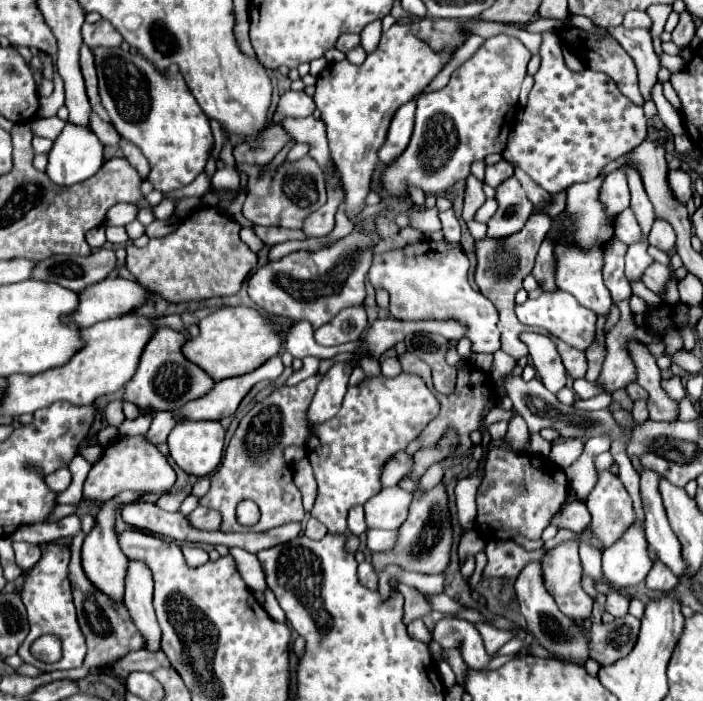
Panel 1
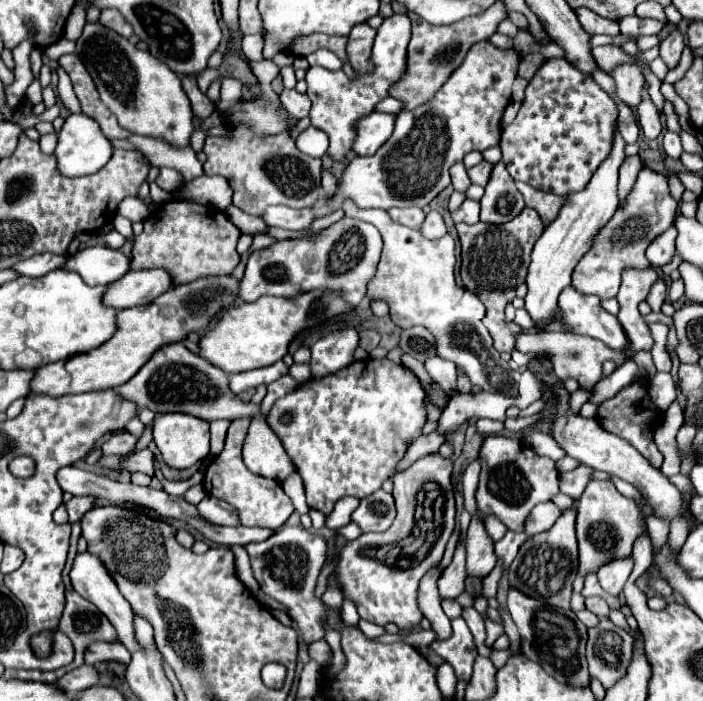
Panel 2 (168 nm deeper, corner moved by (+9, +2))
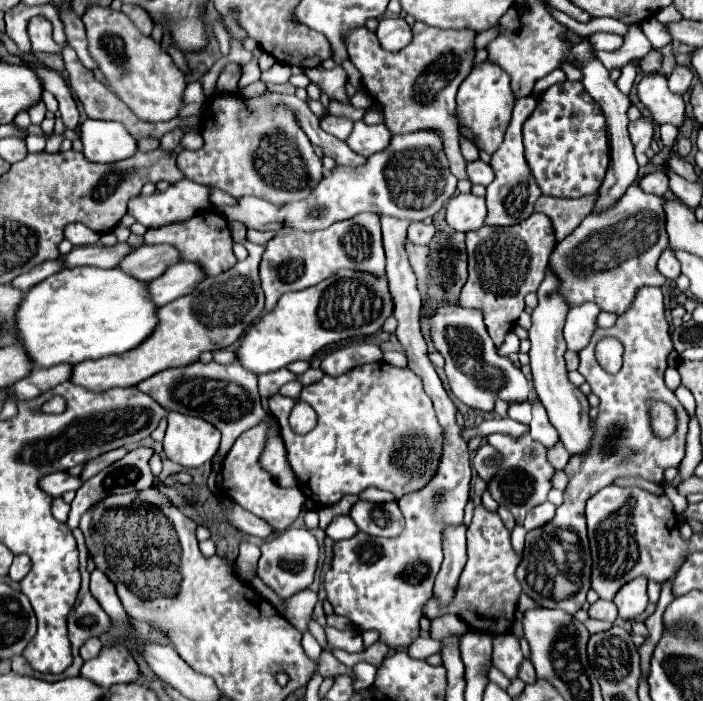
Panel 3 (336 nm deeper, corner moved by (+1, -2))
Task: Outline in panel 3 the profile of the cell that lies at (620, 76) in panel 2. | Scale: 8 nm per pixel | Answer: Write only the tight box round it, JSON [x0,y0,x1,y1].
[637,72,685,128]

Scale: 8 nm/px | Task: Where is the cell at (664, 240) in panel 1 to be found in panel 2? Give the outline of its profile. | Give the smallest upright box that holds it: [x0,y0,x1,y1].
[647,226,675,268]

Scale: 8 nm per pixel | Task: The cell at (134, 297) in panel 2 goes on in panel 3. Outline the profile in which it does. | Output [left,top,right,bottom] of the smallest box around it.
[147,262,205,306]

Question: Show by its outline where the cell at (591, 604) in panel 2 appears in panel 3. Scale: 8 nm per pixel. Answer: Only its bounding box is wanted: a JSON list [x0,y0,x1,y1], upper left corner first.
[589,600,617,622]

